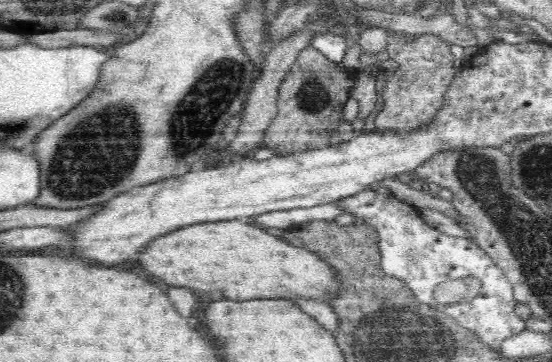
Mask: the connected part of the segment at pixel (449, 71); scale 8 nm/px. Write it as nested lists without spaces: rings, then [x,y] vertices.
[[[390,32],[386,54],[398,62],[397,70],[390,74],[390,80],[382,86],[384,105],[374,116],[377,132],[391,132],[394,136],[404,136],[432,124],[436,112],[444,106],[444,96],[454,80],[454,56],[450,43],[435,34],[422,34],[410,39],[406,33]]]

